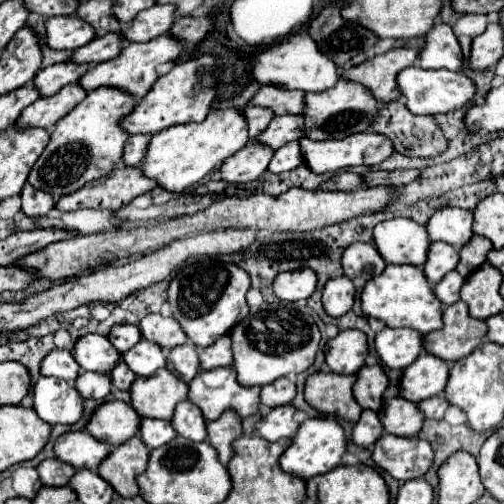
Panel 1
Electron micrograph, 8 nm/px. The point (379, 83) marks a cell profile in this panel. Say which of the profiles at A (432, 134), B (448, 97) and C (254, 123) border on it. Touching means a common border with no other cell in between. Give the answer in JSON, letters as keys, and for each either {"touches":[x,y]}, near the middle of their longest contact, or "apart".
{"A":{"touches":[391,100]},"B":{"touches":[397,77]},"C":"apart"}

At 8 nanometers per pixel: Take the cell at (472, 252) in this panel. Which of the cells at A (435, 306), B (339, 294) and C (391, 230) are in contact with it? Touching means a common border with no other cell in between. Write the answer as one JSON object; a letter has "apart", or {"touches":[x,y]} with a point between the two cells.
{"A":"apart","B":"apart","C":"apart"}

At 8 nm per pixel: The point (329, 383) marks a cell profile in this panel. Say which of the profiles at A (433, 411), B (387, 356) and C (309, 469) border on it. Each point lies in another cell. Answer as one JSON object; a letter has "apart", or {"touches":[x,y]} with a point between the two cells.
{"A":"apart","B":"apart","C":{"touches":[331,416]}}

